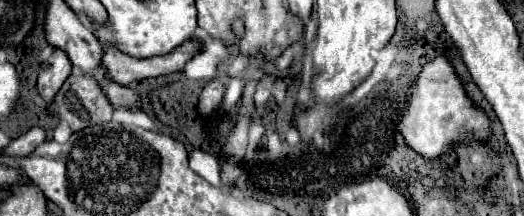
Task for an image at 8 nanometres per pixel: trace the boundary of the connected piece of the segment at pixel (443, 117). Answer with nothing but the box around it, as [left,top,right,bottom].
[398,56,490,158]

